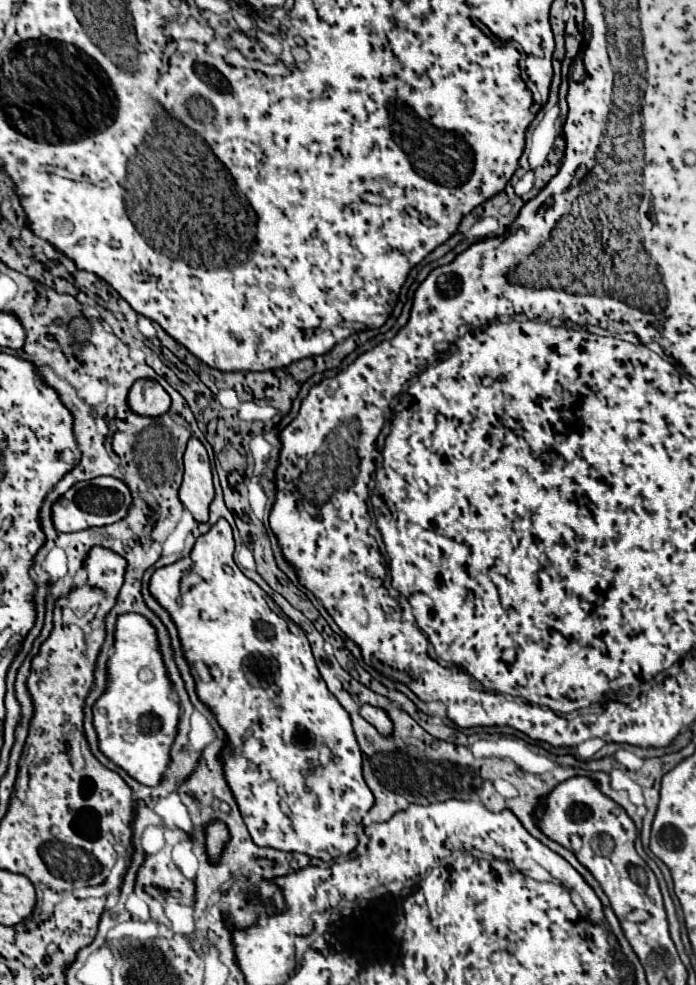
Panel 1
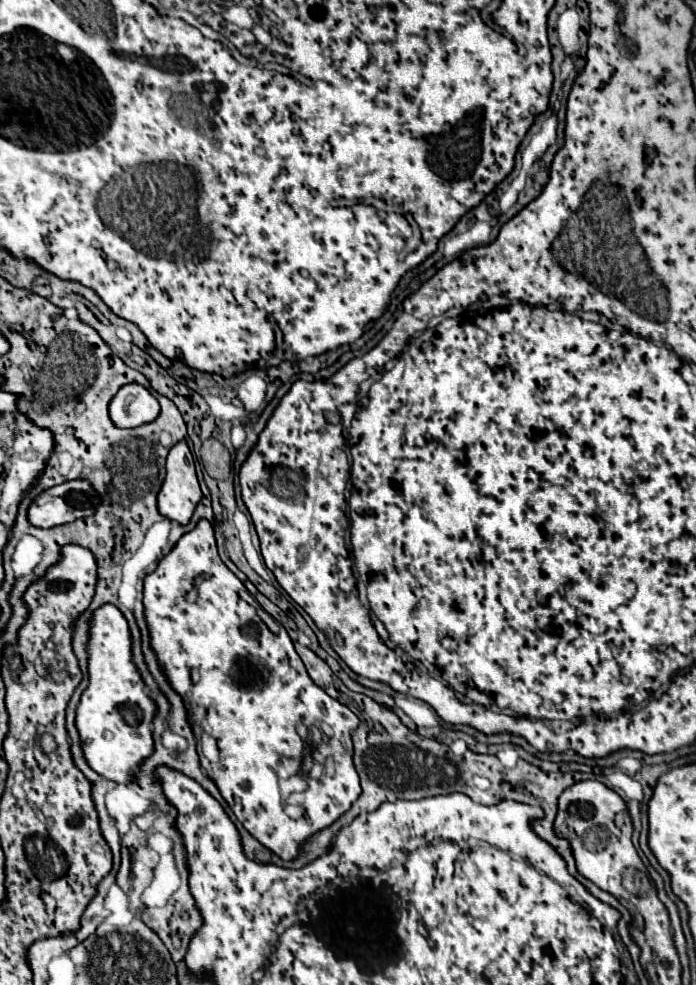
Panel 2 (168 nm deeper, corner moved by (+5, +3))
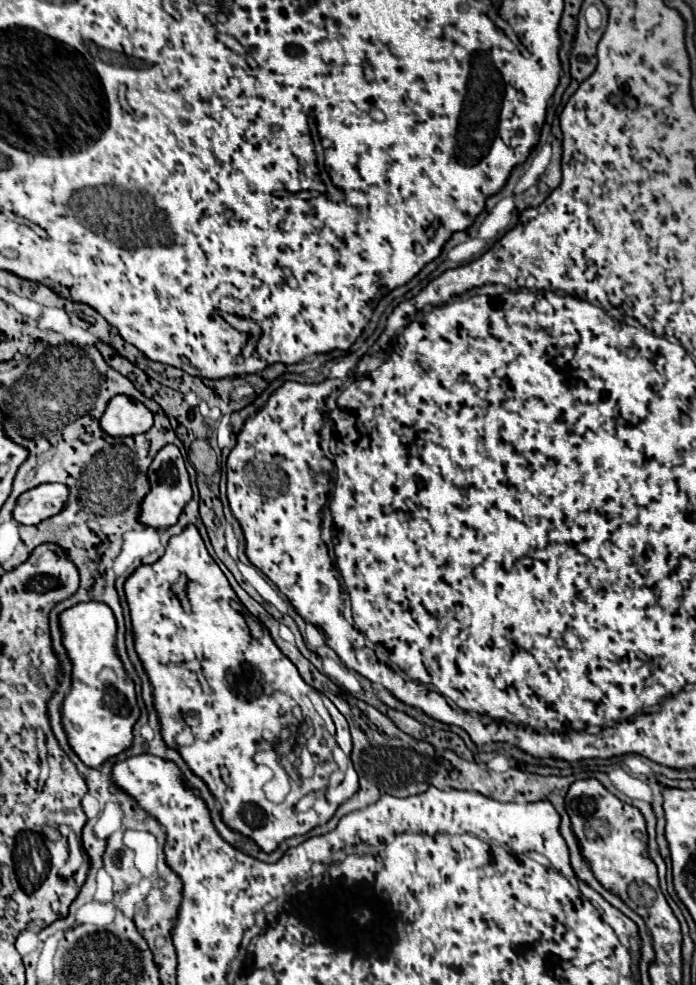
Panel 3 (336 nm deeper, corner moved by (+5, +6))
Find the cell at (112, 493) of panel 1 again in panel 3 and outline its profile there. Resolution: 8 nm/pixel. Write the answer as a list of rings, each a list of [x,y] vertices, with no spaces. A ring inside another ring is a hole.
[[[60,483],[38,485],[22,493],[14,507],[14,519],[22,525],[38,525],[40,521],[54,517],[68,505],[68,487]]]

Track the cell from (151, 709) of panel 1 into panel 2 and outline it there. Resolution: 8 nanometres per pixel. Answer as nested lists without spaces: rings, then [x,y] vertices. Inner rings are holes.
[[[112,604],[100,606],[98,610],[92,612],[88,634],[90,638],[88,638],[86,650],[88,650],[88,680],[90,682],[88,682],[88,688],[82,692],[80,704],[76,708],[76,728],[80,734],[80,742],[82,742],[82,752],[84,752],[88,766],[94,772],[98,772],[100,776],[108,780],[128,784],[132,780],[132,766],[140,764],[140,760],[148,758],[154,750],[150,724],[152,724],[156,706],[144,692],[144,682],[132,662],[130,630],[122,612]]]

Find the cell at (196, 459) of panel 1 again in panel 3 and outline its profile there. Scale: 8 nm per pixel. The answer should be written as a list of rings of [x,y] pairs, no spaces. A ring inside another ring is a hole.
[[[166,445],[164,449],[160,449],[158,455],[154,457],[150,469],[148,469],[148,477],[150,477],[150,493],[142,501],[140,521],[144,525],[148,525],[148,527],[166,529],[166,527],[170,527],[170,525],[174,525],[178,521],[182,509],[192,499],[190,477],[188,477],[184,457],[182,457],[180,449],[176,445]]]

